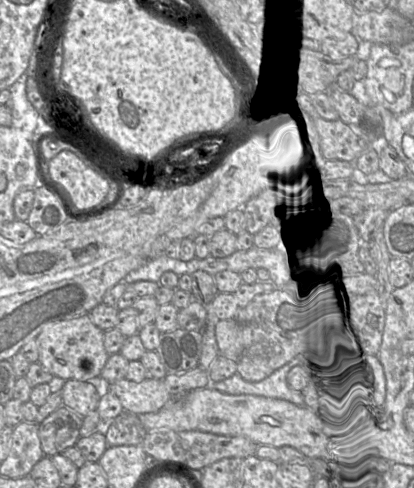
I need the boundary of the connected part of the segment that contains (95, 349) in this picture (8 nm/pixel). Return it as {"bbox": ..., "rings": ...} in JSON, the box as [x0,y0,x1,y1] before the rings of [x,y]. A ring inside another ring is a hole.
{"bbox":[35,315,109,382],"rings":[[[89,315],[52,324],[35,339],[39,351],[38,363],[61,382],[69,380],[99,382],[109,357],[104,347],[104,333],[93,324]]]}

